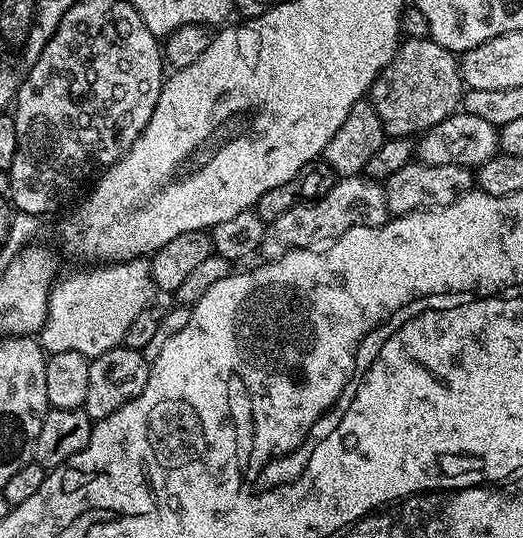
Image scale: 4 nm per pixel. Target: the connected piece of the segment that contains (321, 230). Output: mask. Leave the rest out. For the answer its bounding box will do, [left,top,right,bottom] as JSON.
[260,176,387,260]

